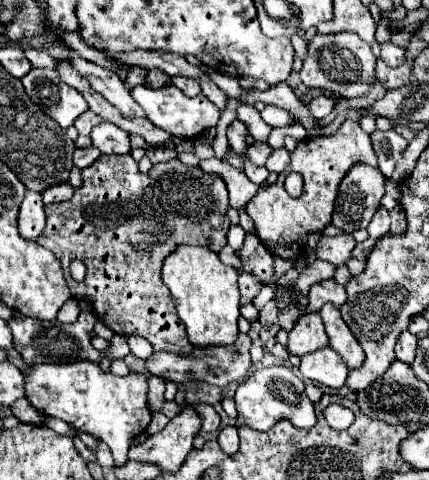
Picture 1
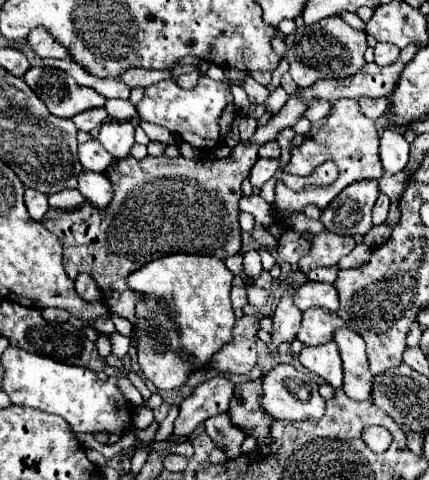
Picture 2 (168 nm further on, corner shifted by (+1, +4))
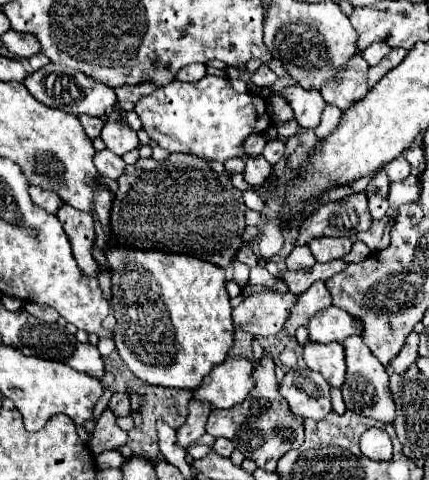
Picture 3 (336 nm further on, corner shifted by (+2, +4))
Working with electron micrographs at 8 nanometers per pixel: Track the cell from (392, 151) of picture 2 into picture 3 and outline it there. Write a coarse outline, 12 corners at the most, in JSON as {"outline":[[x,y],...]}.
{"outline":[[403,156],[385,164],[391,182],[409,176],[411,166]]}

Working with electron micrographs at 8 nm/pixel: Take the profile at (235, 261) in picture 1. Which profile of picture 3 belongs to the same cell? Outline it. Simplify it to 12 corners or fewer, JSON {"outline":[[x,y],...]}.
{"outline":[[261,264],[251,268],[249,284],[289,290],[283,278],[271,276]]}

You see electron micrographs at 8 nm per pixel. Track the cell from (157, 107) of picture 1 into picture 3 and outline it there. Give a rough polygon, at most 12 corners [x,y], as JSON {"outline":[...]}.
{"outline":[[223,76],[135,104],[167,152],[225,162],[271,126],[263,96]]}

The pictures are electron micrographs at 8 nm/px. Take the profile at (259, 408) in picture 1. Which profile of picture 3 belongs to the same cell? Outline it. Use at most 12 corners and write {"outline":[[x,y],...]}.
{"outline":[[309,368],[287,372],[281,394],[293,414],[321,420],[331,386]]}

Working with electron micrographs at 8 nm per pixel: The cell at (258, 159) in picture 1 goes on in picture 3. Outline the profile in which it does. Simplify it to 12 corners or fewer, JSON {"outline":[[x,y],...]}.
{"outline":[[269,140],[263,156],[269,164],[275,164],[283,158],[285,142]]}

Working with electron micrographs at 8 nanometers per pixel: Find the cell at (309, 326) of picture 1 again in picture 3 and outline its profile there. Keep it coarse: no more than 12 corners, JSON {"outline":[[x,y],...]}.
{"outline":[[337,306],[307,324],[313,342],[343,342],[361,334],[361,320]]}

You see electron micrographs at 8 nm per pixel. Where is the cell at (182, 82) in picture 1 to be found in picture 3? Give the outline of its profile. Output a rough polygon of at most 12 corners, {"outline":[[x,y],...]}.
{"outline":[[189,64],[177,72],[179,82],[199,82],[207,74],[205,64]]}

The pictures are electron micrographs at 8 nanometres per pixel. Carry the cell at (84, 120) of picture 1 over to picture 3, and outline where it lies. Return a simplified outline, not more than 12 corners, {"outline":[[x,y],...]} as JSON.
{"outline":[[83,114],[79,122],[89,138],[97,138],[103,128],[101,118]]}

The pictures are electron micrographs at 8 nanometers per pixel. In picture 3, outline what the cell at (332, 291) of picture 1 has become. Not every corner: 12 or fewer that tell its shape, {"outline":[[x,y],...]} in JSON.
{"outline":[[323,282],[303,292],[285,326],[291,332],[331,304]]}

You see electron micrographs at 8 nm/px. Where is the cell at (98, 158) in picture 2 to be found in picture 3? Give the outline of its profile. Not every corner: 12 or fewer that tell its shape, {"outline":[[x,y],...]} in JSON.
{"outline":[[107,148],[95,154],[101,176],[117,180],[125,170],[123,158]]}

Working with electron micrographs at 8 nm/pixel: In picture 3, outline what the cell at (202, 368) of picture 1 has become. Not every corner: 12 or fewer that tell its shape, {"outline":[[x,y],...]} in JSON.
{"outline":[[253,292],[233,322],[253,336],[281,332],[293,292]]}

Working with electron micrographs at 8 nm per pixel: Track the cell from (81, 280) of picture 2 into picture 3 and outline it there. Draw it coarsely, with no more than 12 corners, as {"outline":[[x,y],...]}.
{"outline":[[67,204],[57,212],[81,270],[93,278],[93,216]]}

